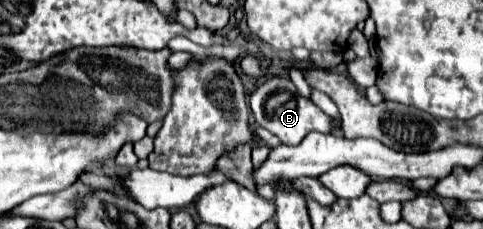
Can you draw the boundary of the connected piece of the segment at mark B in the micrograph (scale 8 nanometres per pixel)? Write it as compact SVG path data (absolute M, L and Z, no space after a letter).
M287 76L269 78L263 86L259 86L251 94L249 104L251 104L251 110L253 110L255 122L261 128L275 134L287 146L297 146L311 130L317 130L317 128L331 130L331 126L333 126L333 130L337 130L333 120L329 120L329 116L325 116L325 112L321 112L321 108L317 108L311 100L299 96L297 88L293 86L293 82Z

